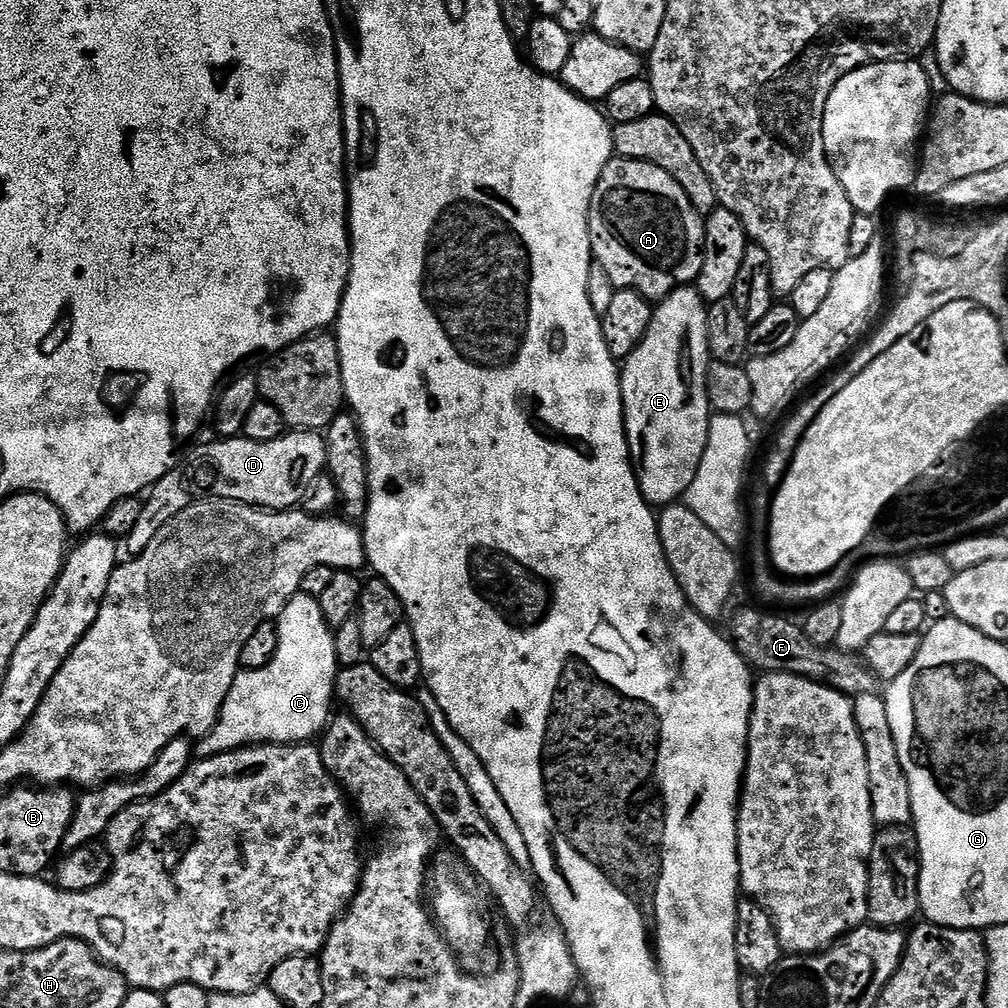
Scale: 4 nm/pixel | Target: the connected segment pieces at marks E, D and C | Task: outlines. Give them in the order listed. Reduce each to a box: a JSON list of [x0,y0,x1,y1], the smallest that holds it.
[[620,287,710,506],[200,430,325,510],[195,594,338,757]]

